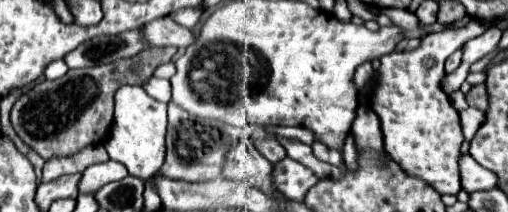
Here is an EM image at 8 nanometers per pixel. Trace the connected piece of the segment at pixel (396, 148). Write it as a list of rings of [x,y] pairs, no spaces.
[[[470,19],[470,23],[464,27],[430,33],[414,51],[392,51],[380,57],[380,67],[376,71],[378,81],[370,95],[370,107],[380,119],[384,149],[408,175],[424,179],[440,195],[456,195],[462,189],[458,159],[462,155],[460,145],[464,141],[458,111],[452,107],[450,97],[440,85],[442,77],[446,75],[444,61],[468,39],[482,35],[488,27],[490,23]]]

